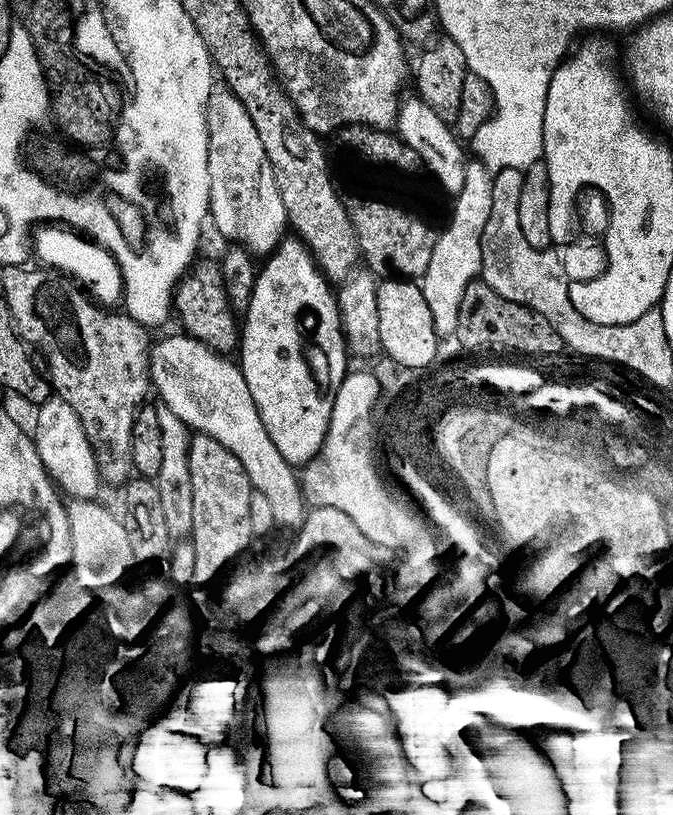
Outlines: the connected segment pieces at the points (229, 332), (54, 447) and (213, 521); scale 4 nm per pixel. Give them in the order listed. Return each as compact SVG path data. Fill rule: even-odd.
M197 259L189 267L186 275L176 286L174 293L175 311L180 311L180 320L184 323L183 331L201 344L224 354L227 348L235 349L238 344L238 320L232 307L228 305L224 283L220 277L220 266L215 259Z
M53 394L45 404L39 405L36 412L36 432L34 443L38 450L38 458L48 475L52 477L57 489L65 497L74 500L96 500L99 497L102 481L96 465L94 454L90 450L90 442L86 438L86 430L82 430L82 422L78 414L62 397Z
M193 435L188 451L190 486L194 488L194 522L190 539L194 546L192 584L208 584L220 576L254 540L250 530L250 494L252 483L238 458L209 436Z

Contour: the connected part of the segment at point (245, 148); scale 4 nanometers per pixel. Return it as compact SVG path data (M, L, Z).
M227 86L213 87L206 110L208 127L208 211L213 224L228 242L235 242L257 257L267 257L285 239L289 227L274 170L266 158L254 122Z

